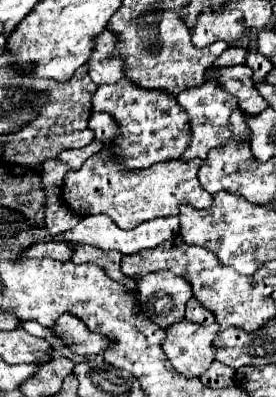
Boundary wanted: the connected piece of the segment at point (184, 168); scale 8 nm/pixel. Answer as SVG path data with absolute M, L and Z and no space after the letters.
M92 113L90 121L88 121L88 127L96 133L96 139L98 141L104 141L104 147L100 153L92 155L78 171L68 171L64 175L64 185L62 185L62 201L68 205L68 209L78 215L78 217L84 217L84 215L108 215L120 229L134 229L138 227L140 223L144 221L150 221L150 219L156 219L156 217L176 217L178 215L178 209L180 205L188 203L196 209L208 209L214 201L214 197L200 185L196 173L202 165L202 159L190 159L190 161L182 161L182 159L170 159L170 161L164 161L164 163L156 163L156 165L150 165L148 169L128 169L114 153L112 153L112 147L114 147L114 141L116 137L120 137L120 125L116 123L116 119L112 119L108 113Z

